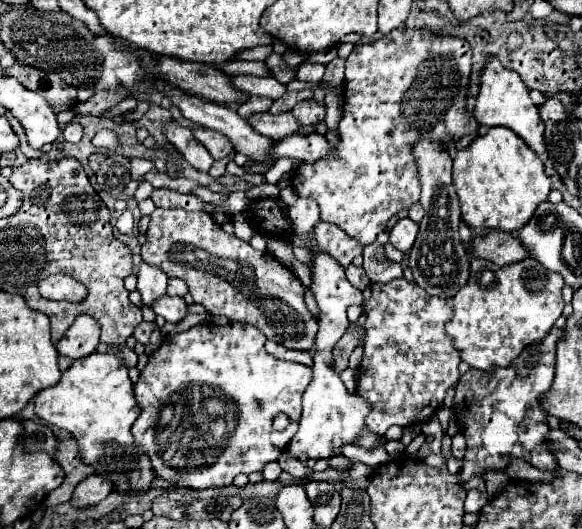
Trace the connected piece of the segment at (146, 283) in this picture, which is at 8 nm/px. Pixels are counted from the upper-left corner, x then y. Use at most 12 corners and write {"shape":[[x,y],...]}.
{"shape":[[142,261],[136,277],[142,301],[166,293],[168,275]]}

